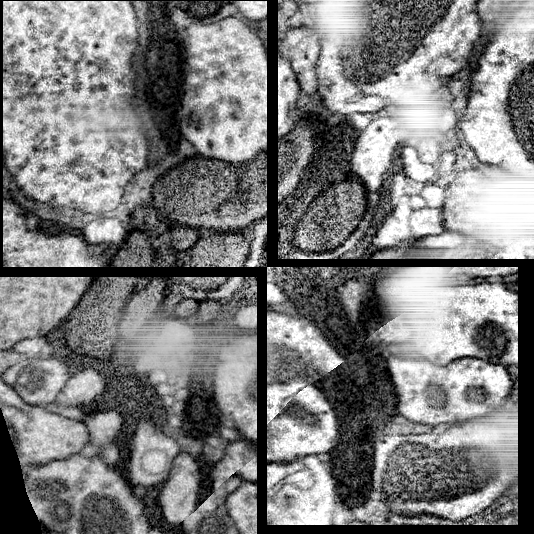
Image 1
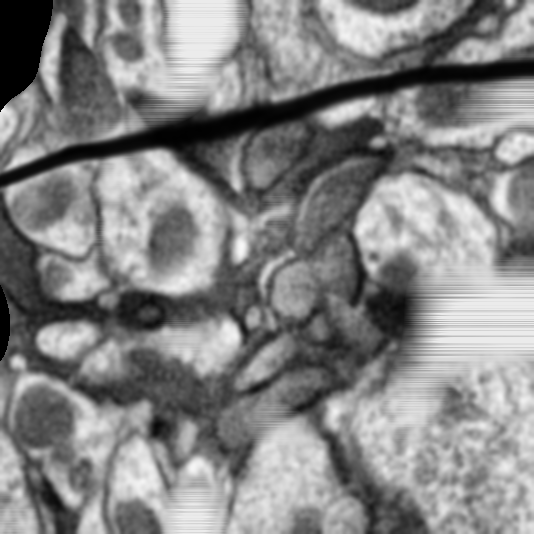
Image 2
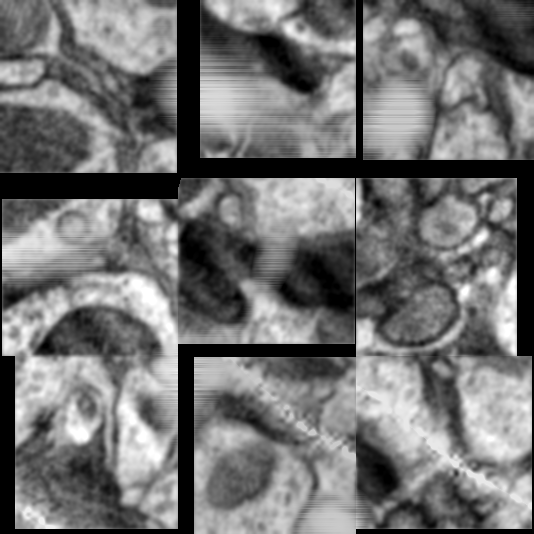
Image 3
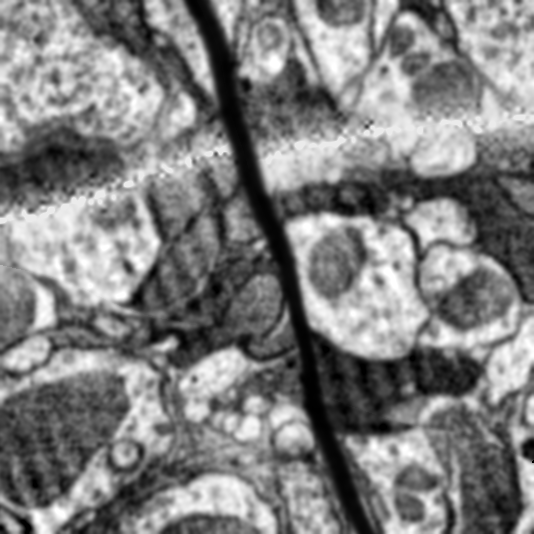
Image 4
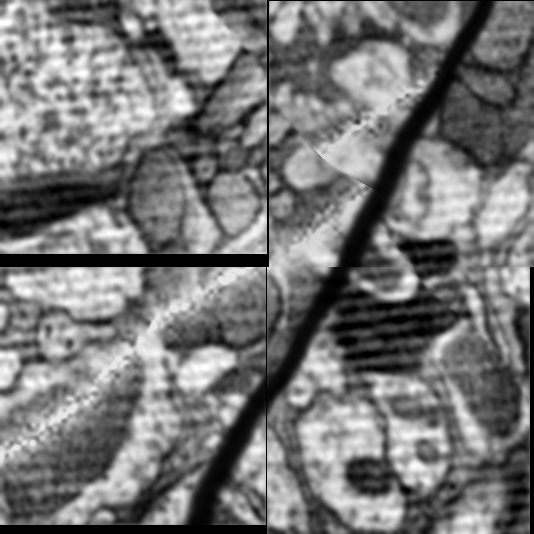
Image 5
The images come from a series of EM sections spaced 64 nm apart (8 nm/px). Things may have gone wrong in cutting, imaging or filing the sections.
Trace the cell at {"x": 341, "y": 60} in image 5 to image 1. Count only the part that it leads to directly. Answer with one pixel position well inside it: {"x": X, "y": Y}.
{"x": 152, "y": 451}

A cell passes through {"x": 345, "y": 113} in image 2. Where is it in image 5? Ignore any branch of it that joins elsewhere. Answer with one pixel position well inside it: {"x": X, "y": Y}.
{"x": 213, "y": 362}

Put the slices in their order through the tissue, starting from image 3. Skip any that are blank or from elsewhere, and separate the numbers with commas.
3, 4, 2, 1, 5

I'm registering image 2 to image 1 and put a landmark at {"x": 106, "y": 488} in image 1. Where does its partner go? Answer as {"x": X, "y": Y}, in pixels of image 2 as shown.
{"x": 79, "y": 416}

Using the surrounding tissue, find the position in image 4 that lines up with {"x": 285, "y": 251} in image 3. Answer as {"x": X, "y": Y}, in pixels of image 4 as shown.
{"x": 1, "y": 159}

